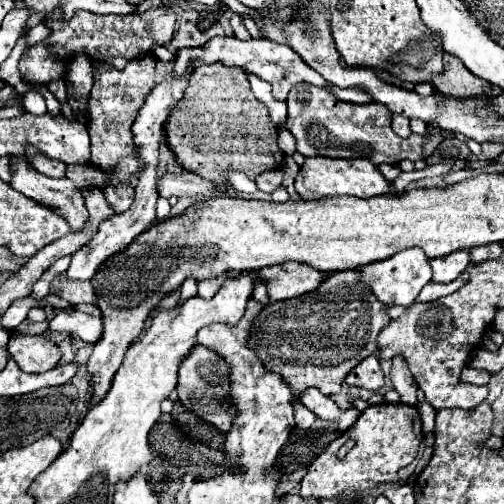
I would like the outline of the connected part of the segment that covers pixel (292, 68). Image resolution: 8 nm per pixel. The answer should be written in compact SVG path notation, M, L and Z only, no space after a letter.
M214 37L210 43L206 43L204 47L196 47L196 49L182 49L176 57L176 63L174 63L174 75L176 77L182 77L186 71L198 67L198 61L200 63L224 63L224 65L234 65L234 67L242 67L246 71L252 71L256 75L260 75L264 81L268 81L272 85L272 95L276 101L286 101L286 95L288 91L306 81L306 83L312 83L316 87L324 87L324 89L330 89L340 101L348 101L348 103L358 103L358 105L366 105L366 103L374 103L372 97L362 91L360 87L352 87L352 89L340 89L332 83L328 83L320 73L316 73L312 67L308 67L302 57L292 49L292 47L286 47L286 45L278 45L274 41L268 41L268 39L248 39L248 41L240 41L238 37Z

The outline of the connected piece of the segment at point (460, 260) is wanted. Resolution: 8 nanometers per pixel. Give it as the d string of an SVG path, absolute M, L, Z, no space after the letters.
M454 251L452 255L444 255L444 259L440 259L440 257L430 259L430 265L432 265L432 271L434 271L432 281L434 283L450 283L460 273L464 273L468 263L470 263L468 251Z

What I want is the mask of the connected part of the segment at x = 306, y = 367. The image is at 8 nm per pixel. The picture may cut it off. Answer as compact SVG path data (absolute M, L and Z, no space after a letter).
M336 271L316 291L296 299L266 305L252 321L248 347L256 351L262 365L280 375L292 391L296 425L310 429L316 417L300 405L306 387L316 387L322 395L340 393L344 377L368 355L376 353L376 335L390 323L388 307L374 299L368 287L356 283L354 271Z

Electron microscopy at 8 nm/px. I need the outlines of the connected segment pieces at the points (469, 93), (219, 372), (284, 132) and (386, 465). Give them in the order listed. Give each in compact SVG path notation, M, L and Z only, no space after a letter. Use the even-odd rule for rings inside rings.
M448 53L444 55L444 73L434 77L434 85L442 95L454 99L470 99L484 93L488 97L496 97L502 93L498 87L492 87L490 83L484 83L484 79L472 75L460 59Z
M198 345L198 349L192 351L192 355L188 355L188 359L184 359L184 363L180 365L180 383L176 391L178 391L180 403L188 411L194 411L198 417L212 423L222 433L230 431L234 421L232 419L234 415L228 415L228 409L232 407L230 405L232 403L230 401L232 399L230 397L230 365L218 353Z
M282 129L279 130L278 133L278 146L281 151L284 151L285 156L291 156L292 153L296 152L296 139L288 131L288 129Z
M404 403L372 405L366 411L362 411L358 421L346 433L334 439L314 459L314 463L308 467L306 477L302 479L300 495L304 499L308 497L332 499L346 491L360 491L360 489L370 489L380 483L398 481L396 477L398 469L408 467L418 457L422 437L424 437L422 421L420 421L420 413L416 407L410 407ZM348 439L354 439L356 445L350 451L346 451L344 457L338 457L340 447Z

